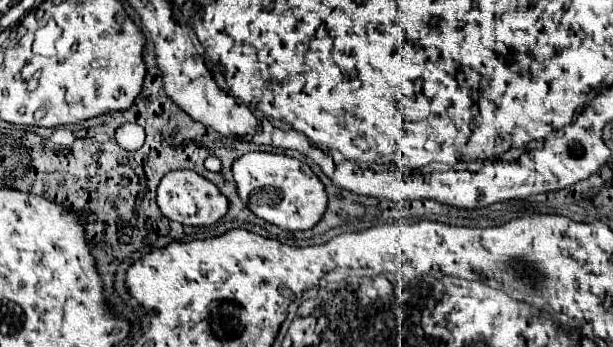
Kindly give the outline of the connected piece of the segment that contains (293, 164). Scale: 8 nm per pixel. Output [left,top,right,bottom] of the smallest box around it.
[233,152,327,230]

